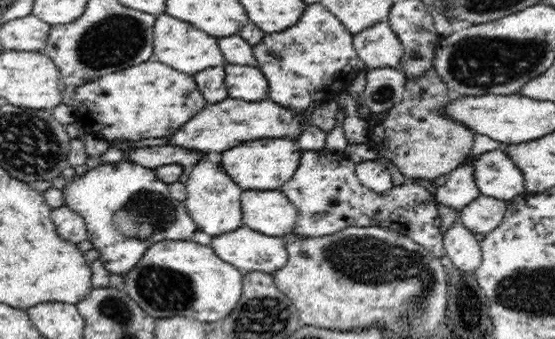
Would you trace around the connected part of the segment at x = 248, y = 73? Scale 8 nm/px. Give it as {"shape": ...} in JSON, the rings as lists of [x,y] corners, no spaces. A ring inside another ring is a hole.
{"shape":[[[224,64],[228,96],[246,102],[268,100],[269,84],[259,67]]]}

